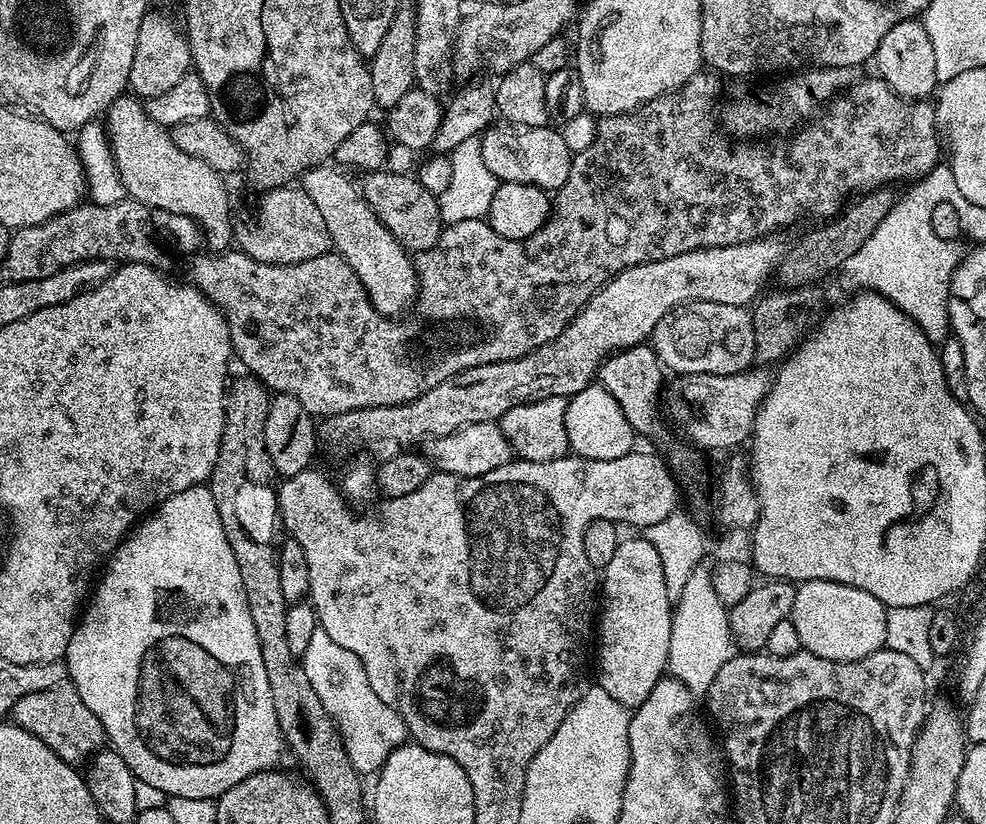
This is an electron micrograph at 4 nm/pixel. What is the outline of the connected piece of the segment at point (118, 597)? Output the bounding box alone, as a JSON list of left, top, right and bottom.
[63,484,286,800]

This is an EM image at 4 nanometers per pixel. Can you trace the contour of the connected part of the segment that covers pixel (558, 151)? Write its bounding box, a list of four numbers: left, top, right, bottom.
[479,122,574,190]

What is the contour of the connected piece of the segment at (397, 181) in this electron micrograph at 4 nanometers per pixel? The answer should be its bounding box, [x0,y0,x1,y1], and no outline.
[362,170,442,254]

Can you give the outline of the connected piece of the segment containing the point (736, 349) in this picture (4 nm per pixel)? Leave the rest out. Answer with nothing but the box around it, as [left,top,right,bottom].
[650,302,756,374]

